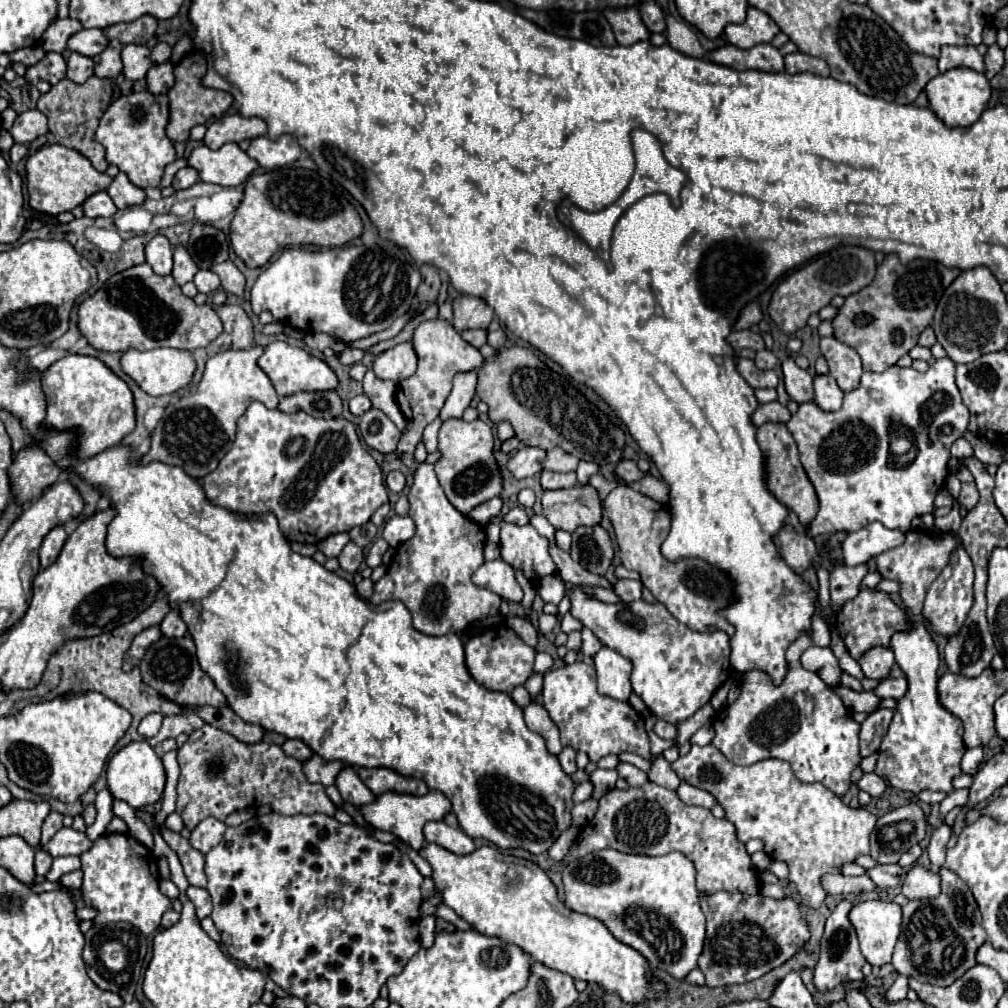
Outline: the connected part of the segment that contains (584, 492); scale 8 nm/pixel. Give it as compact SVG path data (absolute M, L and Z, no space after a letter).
M592 486L546 490L542 496L544 516L554 528L574 532L578 526L594 526L602 518L598 492Z

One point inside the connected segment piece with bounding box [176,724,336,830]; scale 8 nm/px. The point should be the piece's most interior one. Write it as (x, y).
(218, 775)

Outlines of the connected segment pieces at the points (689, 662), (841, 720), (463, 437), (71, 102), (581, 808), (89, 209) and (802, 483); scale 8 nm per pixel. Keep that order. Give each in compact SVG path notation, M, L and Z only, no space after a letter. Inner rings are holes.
M574 586L568 596L572 600L570 614L590 628L604 646L632 662L632 690L660 720L678 726L708 704L712 694L732 674L728 662L730 636L722 630L694 632L680 624L660 602L648 604L636 600L630 604L604 604L588 598L580 586Z
M802 636L802 640L796 640L788 648L790 672L786 674L786 680L778 688L774 688L774 684L770 684L770 676L766 676L764 672L746 672L742 676L742 690L740 690L738 700L734 704L722 708L714 716L712 744L730 762L734 762L738 766L750 766L750 764L756 764L756 762L766 760L766 758L786 760L786 762L792 764L792 772L798 780L802 780L802 782L822 782L836 796L842 798L852 786L852 782L850 782L852 770L862 760L860 758L860 746L858 746L860 724L852 720L852 712L844 706L842 698L832 688L828 688L818 678L818 674L808 672L800 666L800 654L808 646L812 646L812 640L806 640L806 636Z
M446 420L438 434L438 452L440 460L436 462L436 474L440 486L446 492L450 504L464 516L480 506L482 502L500 496L502 492L502 474L494 458L494 436L486 422L482 420Z
M92 76L84 84L74 84L72 80L64 78L58 84L54 84L46 94L42 94L38 98L38 110L48 116L50 132L54 134L56 142L82 152L92 162L92 166L100 172L106 172L108 162L104 158L102 144L98 144L94 140L94 132L98 128L102 114L106 112L106 108L114 100L114 94L116 94L114 80L106 80L106 78L102 80L102 78ZM58 130L60 130L60 134L58 134Z
M586 800L582 804L576 804L572 808L572 824L582 828L582 824L586 824L586 820L590 820L590 816L594 816L594 812L598 810L598 802L596 800Z
M96 192L94 196L84 200L82 210L84 210L84 216L98 218L98 216L114 216L114 212L118 208L114 206L114 202L110 200L110 196L106 192Z
M768 422L768 424L760 426L758 428L758 444L760 444L762 452L766 454L766 472L768 472L766 480L768 480L770 492L782 504L786 504L788 508L792 508L796 512L802 526L810 526L814 516L816 516L816 510L818 510L818 498L816 498L812 482L808 480L808 476L806 476L806 472L804 472L804 468L800 464L796 442L794 442L792 434L788 432L786 424Z

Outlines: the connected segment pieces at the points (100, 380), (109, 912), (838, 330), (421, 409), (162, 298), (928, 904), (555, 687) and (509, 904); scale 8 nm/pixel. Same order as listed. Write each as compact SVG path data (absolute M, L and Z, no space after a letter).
M66 354L46 372L42 372L42 388L48 396L48 414L44 424L56 430L76 428L80 458L96 456L102 450L120 444L120 440L136 426L132 390L94 356Z
M102 834L94 840L92 848L80 854L84 884L82 900L86 906L94 908L98 914L92 920L96 926L110 922L130 922L144 936L160 928L160 918L172 908L170 898L166 898L158 888L158 866L156 856L144 844L128 838L126 834Z
M888 254L878 266L872 284L846 298L838 316L832 320L834 336L858 352L866 372L884 372L916 346L920 332L932 324L942 292L958 274L960 270L932 260L914 260L902 266L896 254Z
M442 318L420 322L418 328L414 330L412 346L418 356L418 370L414 376L410 376L408 380L398 384L398 394L396 394L398 406L406 418L406 424L408 424L408 432L400 438L398 452L414 452L416 450L416 446L422 440L424 426L438 418L438 412L444 406L446 396L452 390L454 374L480 368L484 362L480 350L466 344L466 340L462 340L462 336L454 330L454 326Z
M146 262L112 276L94 296L86 298L78 310L78 328L94 348L104 352L164 346L196 350L222 334L220 316L208 304L198 306L186 298L172 276L154 274Z
M942 868L942 892L934 900L910 900L902 912L902 934L896 942L891 964L900 974L914 975L916 980L932 986L950 986L966 970L976 966L976 952L986 942L982 916L970 890L954 872Z
M578 660L558 670L546 672L542 700L544 708L548 710L548 716L560 730L562 746L586 752L592 762L598 762L602 756L620 752L634 752L644 760L654 760L654 756L650 754L650 742L644 730L644 720L628 702L598 694L594 666Z
M428 844L420 850L420 856L430 862L434 870L432 880L436 890L442 892L444 904L468 924L472 924L474 930L520 946L524 952L532 954L534 962L540 962L548 968L564 972L572 978L602 984L608 992L618 992L618 996L622 996L622 1000L628 1004L636 1004L642 1000L642 996L646 996L646 992L650 992L650 968L646 958L634 948L618 942L600 920L568 910L558 898L556 886L540 866L530 862L506 862L506 855L494 846L482 846L472 854L458 855L438 844Z

